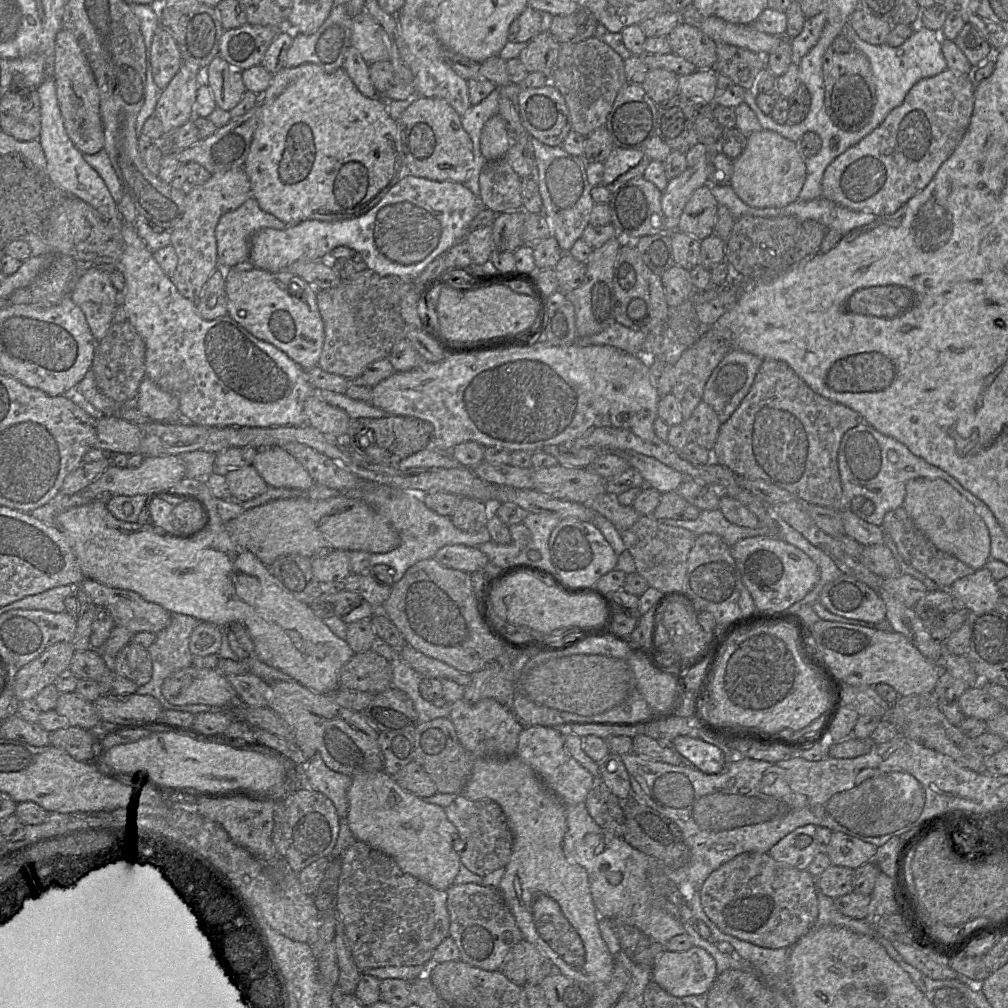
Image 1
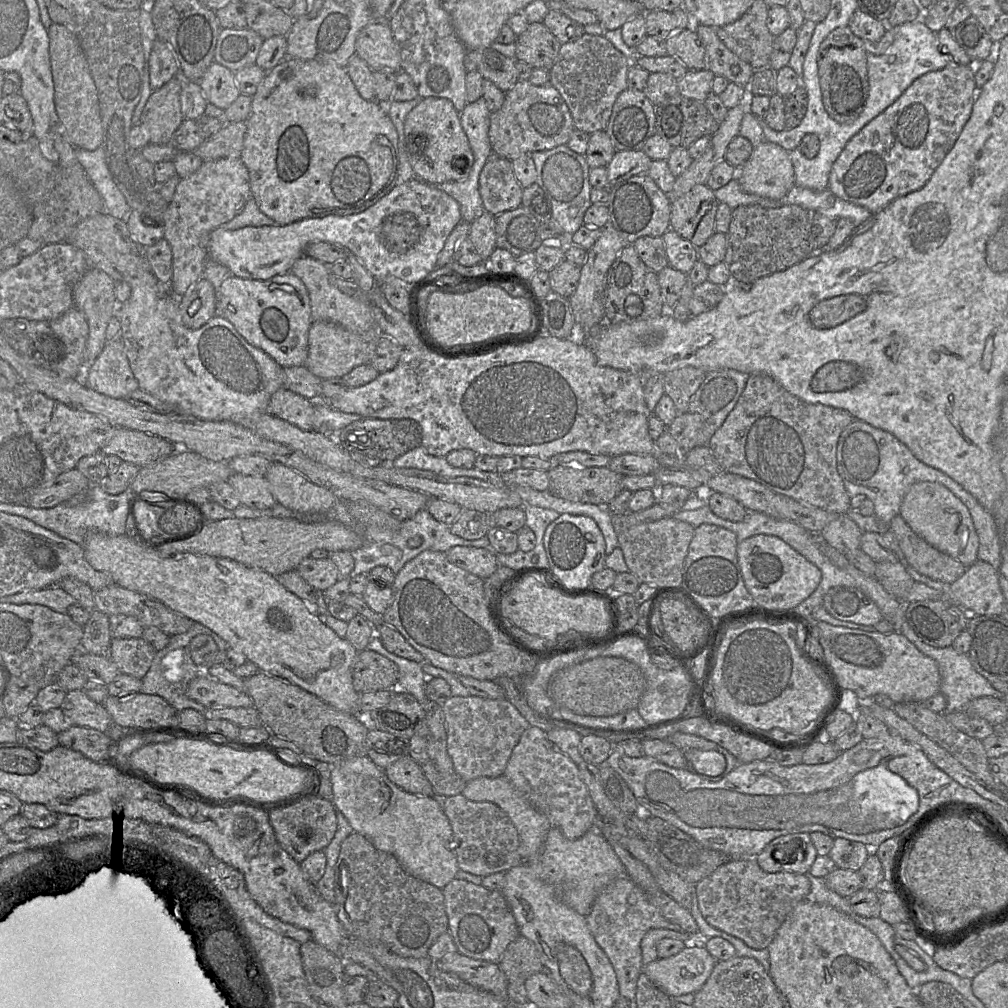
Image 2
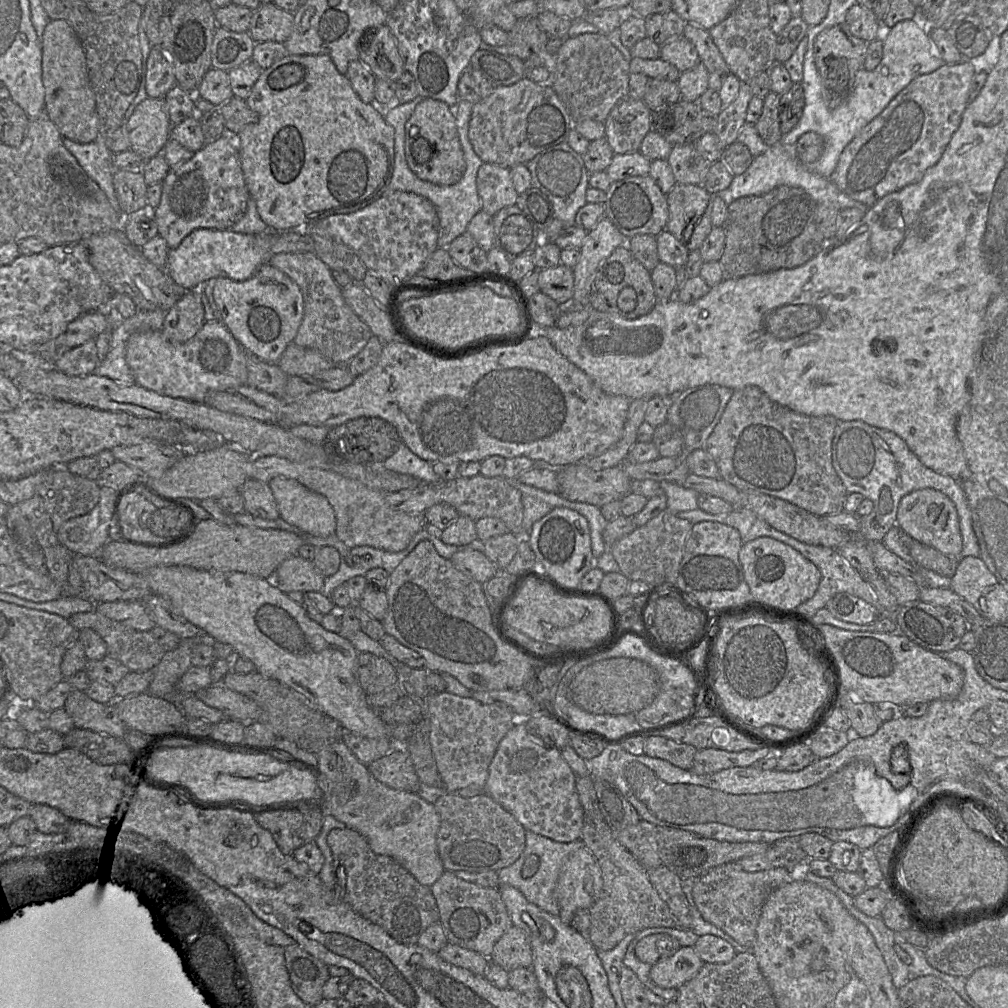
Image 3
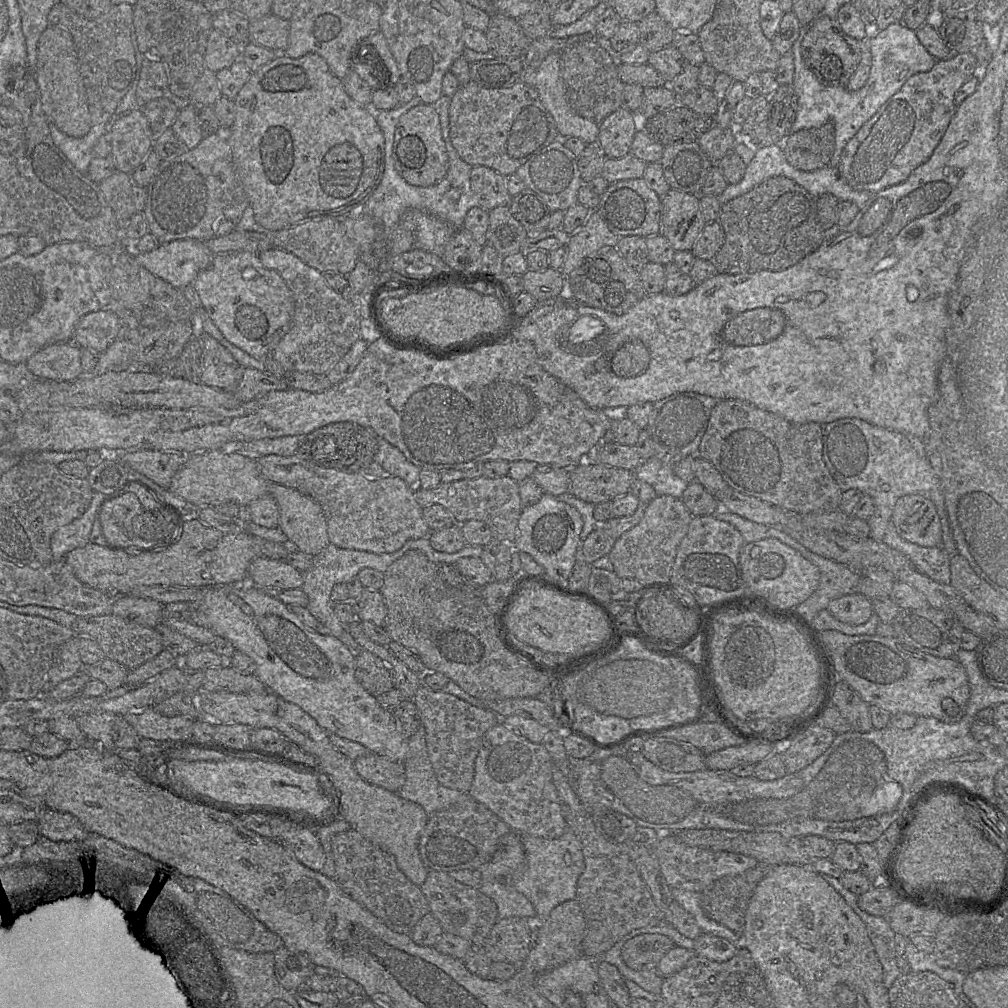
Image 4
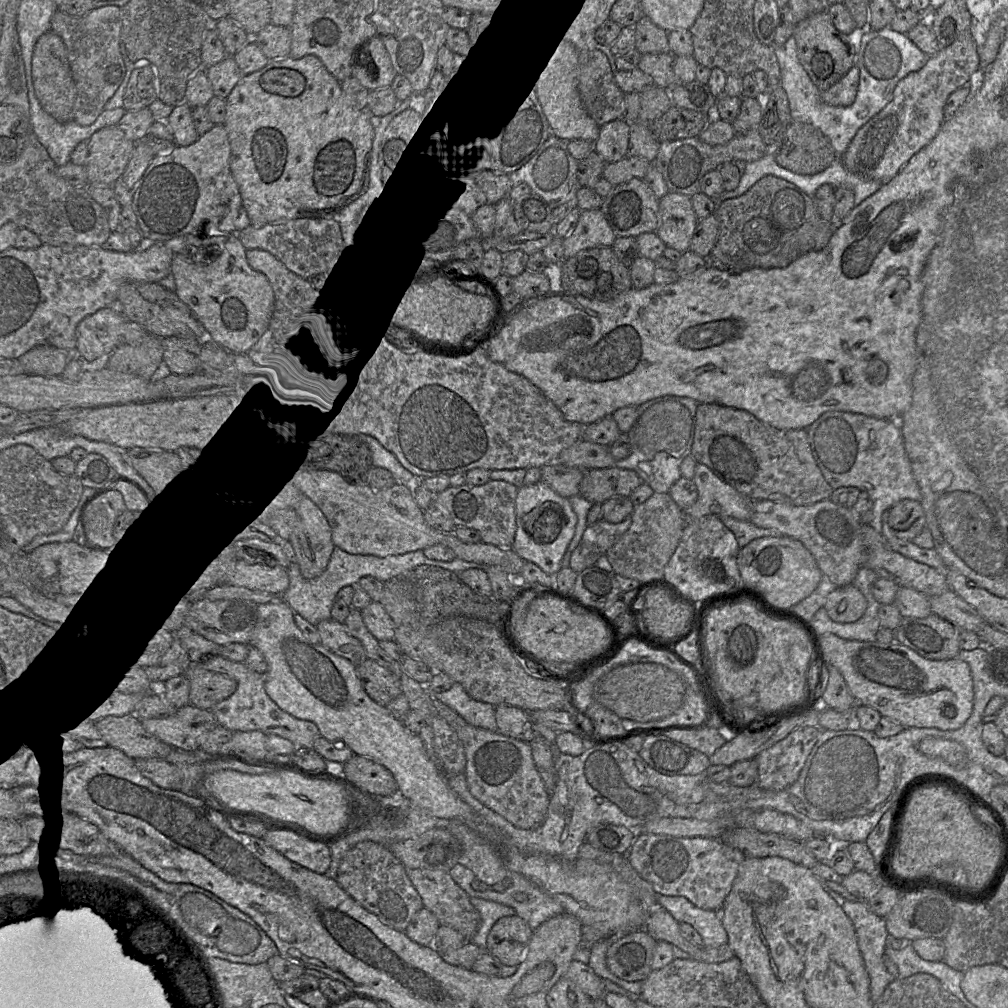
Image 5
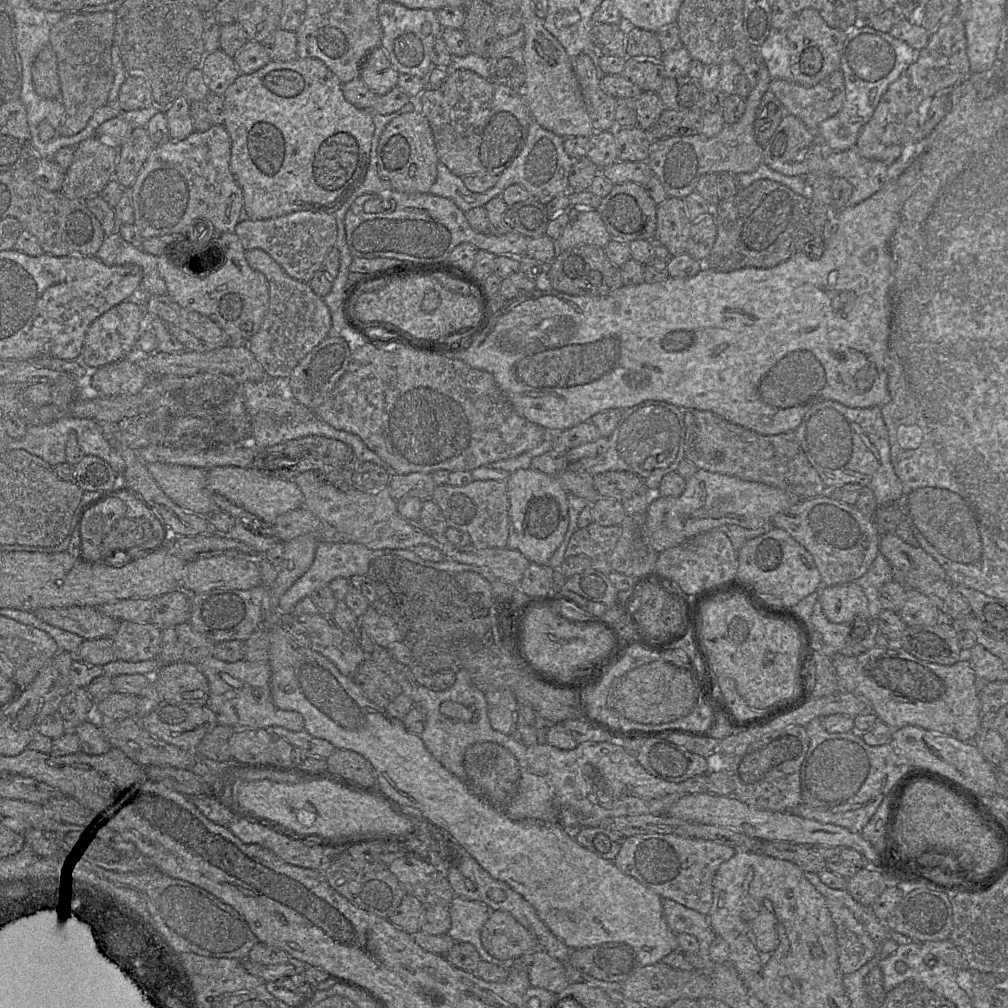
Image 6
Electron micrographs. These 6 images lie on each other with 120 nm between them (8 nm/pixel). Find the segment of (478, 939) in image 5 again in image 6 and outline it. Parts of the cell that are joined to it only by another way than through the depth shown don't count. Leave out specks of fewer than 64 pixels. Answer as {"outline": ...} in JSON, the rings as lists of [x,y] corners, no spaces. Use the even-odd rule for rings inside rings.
{"outline":[[[455,896],[448,906],[448,911],[451,919],[450,928],[446,933],[448,936],[456,942],[471,944],[478,952],[481,961],[509,964],[494,959],[486,952],[481,943],[481,928],[492,914],[493,909],[483,902],[469,901]]]}

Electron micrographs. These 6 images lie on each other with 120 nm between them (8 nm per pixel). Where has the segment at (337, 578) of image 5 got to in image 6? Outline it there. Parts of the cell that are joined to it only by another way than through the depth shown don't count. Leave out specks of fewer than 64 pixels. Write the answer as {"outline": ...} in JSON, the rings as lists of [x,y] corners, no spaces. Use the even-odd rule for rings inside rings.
{"outline":[[[319,541],[314,561],[309,570],[298,579],[282,596],[280,596],[279,611],[292,613],[294,606],[303,598],[310,597],[315,591],[328,587],[329,583],[338,577],[349,579],[354,575],[366,576],[370,563],[381,556],[395,555],[415,564],[430,566],[430,561],[414,554],[411,549],[391,549],[391,551],[375,551],[363,548],[363,545],[351,542],[325,542]]]}

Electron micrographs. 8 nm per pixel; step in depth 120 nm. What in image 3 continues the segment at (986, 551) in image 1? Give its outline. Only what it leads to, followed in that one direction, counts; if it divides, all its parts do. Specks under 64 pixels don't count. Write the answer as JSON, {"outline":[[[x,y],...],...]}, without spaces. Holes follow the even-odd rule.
{"outline":[[[923,488],[903,496],[898,506],[897,525],[913,539],[935,548],[942,554],[951,558],[960,557],[963,541],[959,516],[955,504],[944,493]]]}

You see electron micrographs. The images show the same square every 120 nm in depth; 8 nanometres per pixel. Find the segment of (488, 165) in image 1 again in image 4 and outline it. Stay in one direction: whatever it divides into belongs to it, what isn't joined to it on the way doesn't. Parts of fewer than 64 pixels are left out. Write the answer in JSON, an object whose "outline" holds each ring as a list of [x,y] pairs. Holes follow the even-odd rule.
{"outline":[[[472,166],[471,189],[477,198],[477,206],[490,211],[498,206],[508,206],[511,195],[506,187],[506,177],[484,166]]]}

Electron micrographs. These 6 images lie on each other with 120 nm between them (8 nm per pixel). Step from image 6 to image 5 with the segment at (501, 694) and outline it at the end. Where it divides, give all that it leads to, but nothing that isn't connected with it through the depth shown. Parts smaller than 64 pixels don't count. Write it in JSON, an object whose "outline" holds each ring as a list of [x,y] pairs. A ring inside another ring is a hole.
{"outline":[[[495,706],[498,731],[508,737],[530,743],[534,738],[533,722],[528,712],[516,706]]]}

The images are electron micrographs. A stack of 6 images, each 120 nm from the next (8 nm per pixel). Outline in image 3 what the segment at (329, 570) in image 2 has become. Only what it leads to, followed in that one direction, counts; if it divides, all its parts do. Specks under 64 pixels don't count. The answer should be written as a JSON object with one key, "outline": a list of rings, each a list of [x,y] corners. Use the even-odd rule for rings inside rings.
{"outline":[[[295,555],[278,566],[272,580],[286,593],[318,592],[324,585],[325,577],[311,560]]]}

